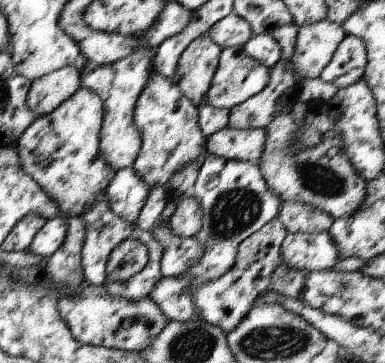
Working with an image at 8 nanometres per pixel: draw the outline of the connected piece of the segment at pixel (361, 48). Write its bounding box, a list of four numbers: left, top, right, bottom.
[319,35,366,89]

